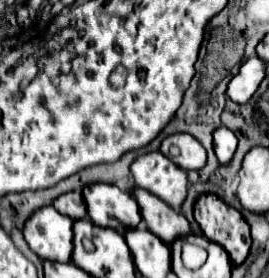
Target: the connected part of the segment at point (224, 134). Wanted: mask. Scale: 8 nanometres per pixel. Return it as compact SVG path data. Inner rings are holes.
M220 126L214 130L214 150L216 150L216 156L220 160L220 164L226 164L232 160L234 152L236 152L236 136L234 132L230 132L226 126Z

